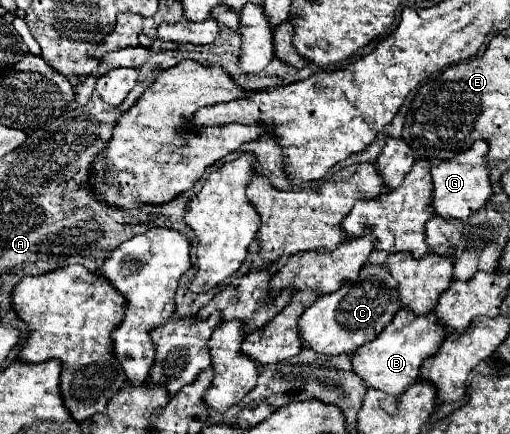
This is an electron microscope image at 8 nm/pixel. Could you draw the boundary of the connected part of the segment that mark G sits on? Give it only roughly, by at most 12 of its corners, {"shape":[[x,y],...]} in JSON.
{"shape":[[489,146],[433,166],[433,208],[465,220],[489,202]]}

